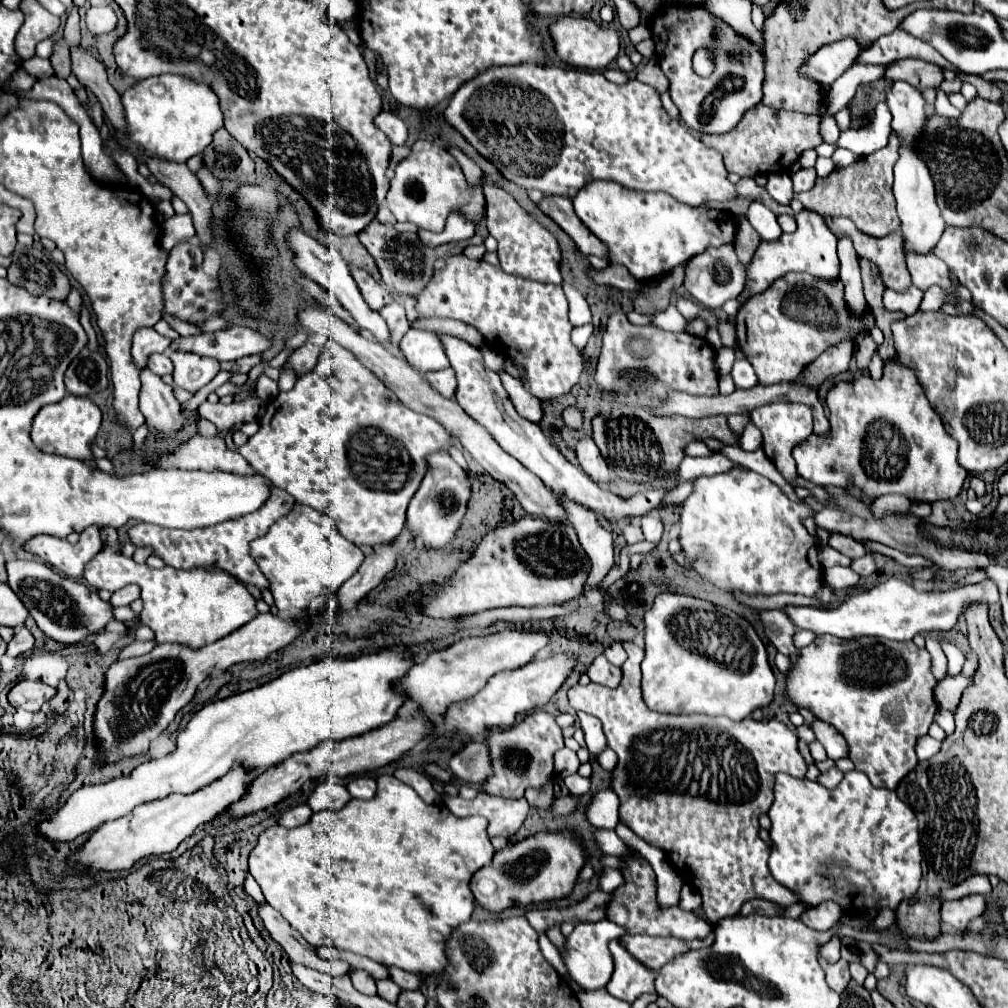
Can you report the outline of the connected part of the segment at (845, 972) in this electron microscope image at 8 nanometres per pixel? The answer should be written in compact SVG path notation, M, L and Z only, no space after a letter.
M839 959L835 965L825 965L823 967L825 971L825 979L827 979L827 985L831 989L835 989L837 993L843 993L845 985L849 983L851 975L849 975L849 963L845 959Z

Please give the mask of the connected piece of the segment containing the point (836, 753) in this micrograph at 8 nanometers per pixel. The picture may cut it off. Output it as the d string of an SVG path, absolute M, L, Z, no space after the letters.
M815 721L811 725L817 741L825 747L827 751L827 757L831 759L841 759L841 757L847 757L847 743L843 741L843 737L829 725L829 723L823 723L823 721Z

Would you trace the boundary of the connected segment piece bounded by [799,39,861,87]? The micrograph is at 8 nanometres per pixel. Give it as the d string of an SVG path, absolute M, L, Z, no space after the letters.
M843 39L823 45L813 55L807 55L799 67L801 77L813 77L817 83L829 87L847 67L851 67L861 47L855 39Z

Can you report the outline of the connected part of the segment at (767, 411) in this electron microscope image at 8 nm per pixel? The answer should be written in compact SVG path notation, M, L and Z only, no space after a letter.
M771 403L755 409L751 413L751 421L761 429L763 433L763 451L767 457L775 463L779 473L789 481L791 475L795 475L795 461L791 457L791 449L797 441L803 441L813 433L813 413L803 403Z

